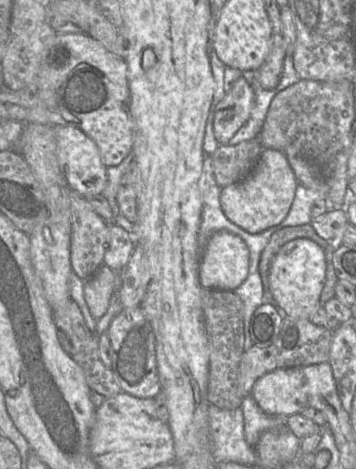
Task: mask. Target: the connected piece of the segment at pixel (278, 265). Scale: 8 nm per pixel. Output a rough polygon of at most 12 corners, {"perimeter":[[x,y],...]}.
{"perimeter":[[310,239],[279,250],[270,292],[285,315],[320,307],[324,250]]}

